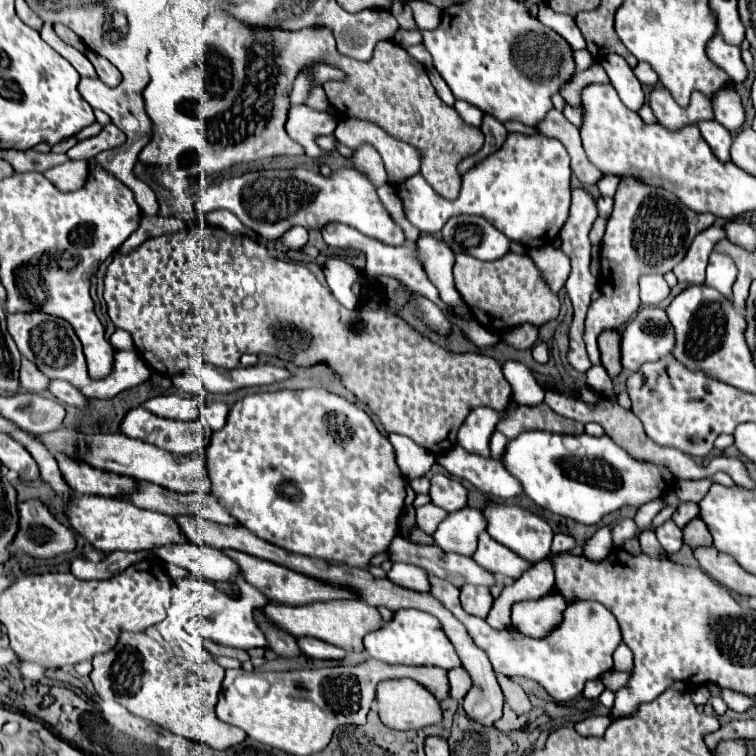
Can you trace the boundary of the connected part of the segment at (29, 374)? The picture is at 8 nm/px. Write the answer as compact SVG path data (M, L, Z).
M22 360L22 368L20 368L20 388L26 392L46 392L50 384L50 378L46 378L36 364L32 364L30 360Z

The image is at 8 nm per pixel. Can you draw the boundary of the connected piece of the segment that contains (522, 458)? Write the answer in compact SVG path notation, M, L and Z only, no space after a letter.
M528 430L516 436L506 444L506 450L500 458L504 468L522 484L522 490L542 508L568 516L582 524L598 524L604 514L610 514L626 504L642 506L650 500L656 500L662 496L662 492L672 484L674 476L656 464L640 464L634 460L626 450L622 450L618 444L612 442L608 436L570 436L570 434L554 434L546 430Z

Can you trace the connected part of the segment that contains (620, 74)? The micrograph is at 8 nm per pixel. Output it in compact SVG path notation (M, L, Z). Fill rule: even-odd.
M608 54L602 62L600 62L606 70L606 74L610 76L612 86L616 88L620 100L634 112L638 112L642 108L642 104L646 102L642 84L638 82L638 78L634 76L632 68L628 66L628 62L618 56L618 54Z

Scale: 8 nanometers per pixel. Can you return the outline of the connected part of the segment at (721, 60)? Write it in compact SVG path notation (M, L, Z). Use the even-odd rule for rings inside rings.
M716 34L716 36L710 40L708 56L710 56L710 60L716 62L722 70L726 70L732 80L744 82L744 80L748 78L748 68L746 68L742 56L740 56L740 46L726 44L720 34Z

